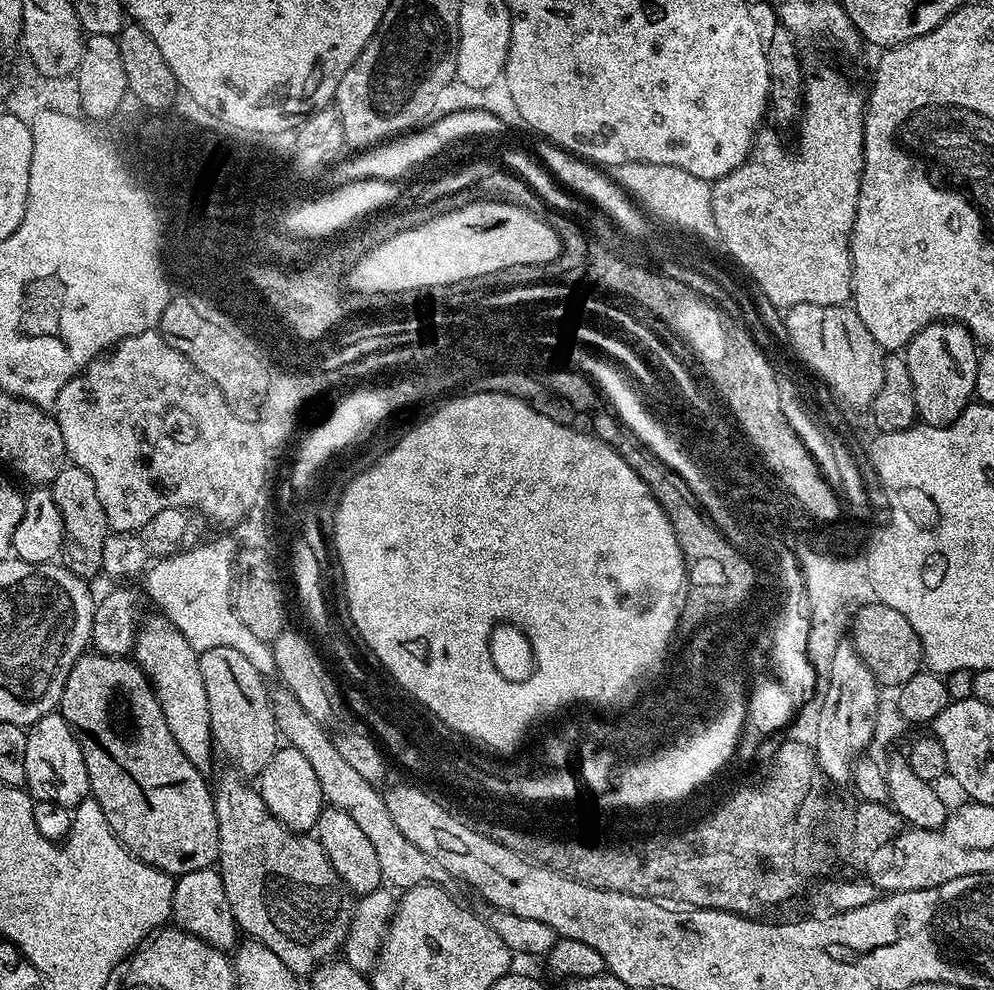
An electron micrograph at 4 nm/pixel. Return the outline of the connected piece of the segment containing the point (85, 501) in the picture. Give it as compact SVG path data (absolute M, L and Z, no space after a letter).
M66 466L60 471L58 478L52 480L50 487L54 494L54 502L58 502L58 510L62 514L63 567L70 569L76 576L92 578L95 572L101 571L102 546L110 531L106 510L102 510L102 502L98 502L98 490L94 487L94 478L90 478L86 470Z

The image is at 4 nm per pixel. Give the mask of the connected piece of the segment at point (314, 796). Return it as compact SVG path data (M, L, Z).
M291 746L277 747L270 762L259 774L258 791L270 814L274 814L274 818L281 820L294 832L311 833L316 827L321 810L326 807L322 786L318 786L318 777L310 766L310 758L306 758L302 750Z

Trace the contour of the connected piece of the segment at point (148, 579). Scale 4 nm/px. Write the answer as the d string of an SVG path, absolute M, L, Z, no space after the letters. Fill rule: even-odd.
M224 534L221 540L213 544L200 544L197 548L185 547L183 550L173 552L172 555L163 557L151 565L143 573L143 593L157 604L162 615L170 621L198 653L205 652L218 646L234 644L234 630L236 622L232 616L236 613L234 601L234 582L232 584L232 567L238 564L238 545Z

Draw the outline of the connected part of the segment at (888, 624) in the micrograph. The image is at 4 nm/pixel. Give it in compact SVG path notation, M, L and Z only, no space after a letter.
M879 603L861 604L854 613L856 617L852 620L850 643L876 675L877 685L896 690L907 680L914 678L916 672L921 671L924 651L920 636L914 632L914 626L910 626L910 622L906 622L906 618L898 614L898 610L890 610L890 606Z

